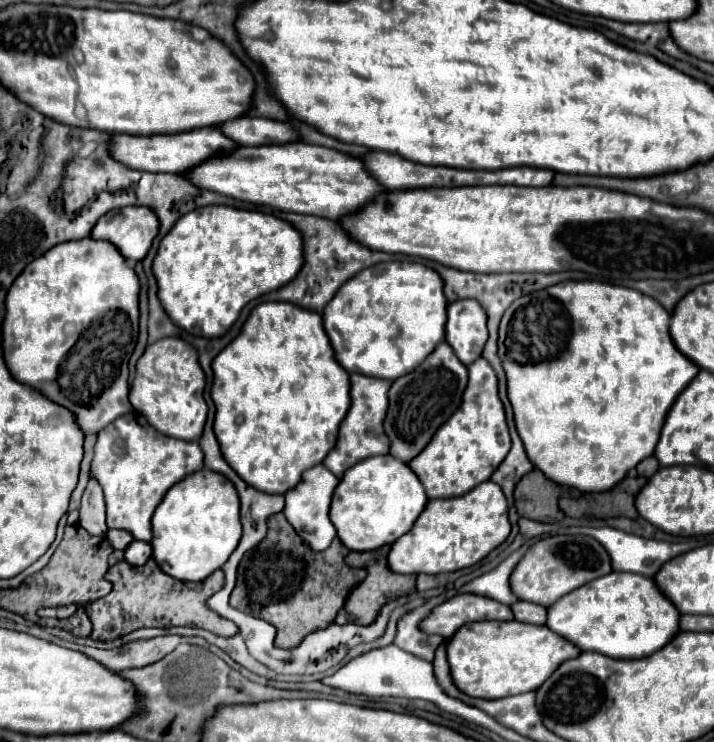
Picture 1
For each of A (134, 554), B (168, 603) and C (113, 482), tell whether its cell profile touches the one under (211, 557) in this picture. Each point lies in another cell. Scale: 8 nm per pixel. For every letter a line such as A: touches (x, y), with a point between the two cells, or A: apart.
A: touches (151, 549)
B: touches (189, 580)
C: touches (164, 495)

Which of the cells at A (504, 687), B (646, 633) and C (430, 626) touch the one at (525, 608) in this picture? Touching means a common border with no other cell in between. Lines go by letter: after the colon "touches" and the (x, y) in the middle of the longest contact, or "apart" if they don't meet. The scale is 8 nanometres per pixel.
A: touches (529, 623)
B: touches (547, 616)
C: touches (512, 612)

